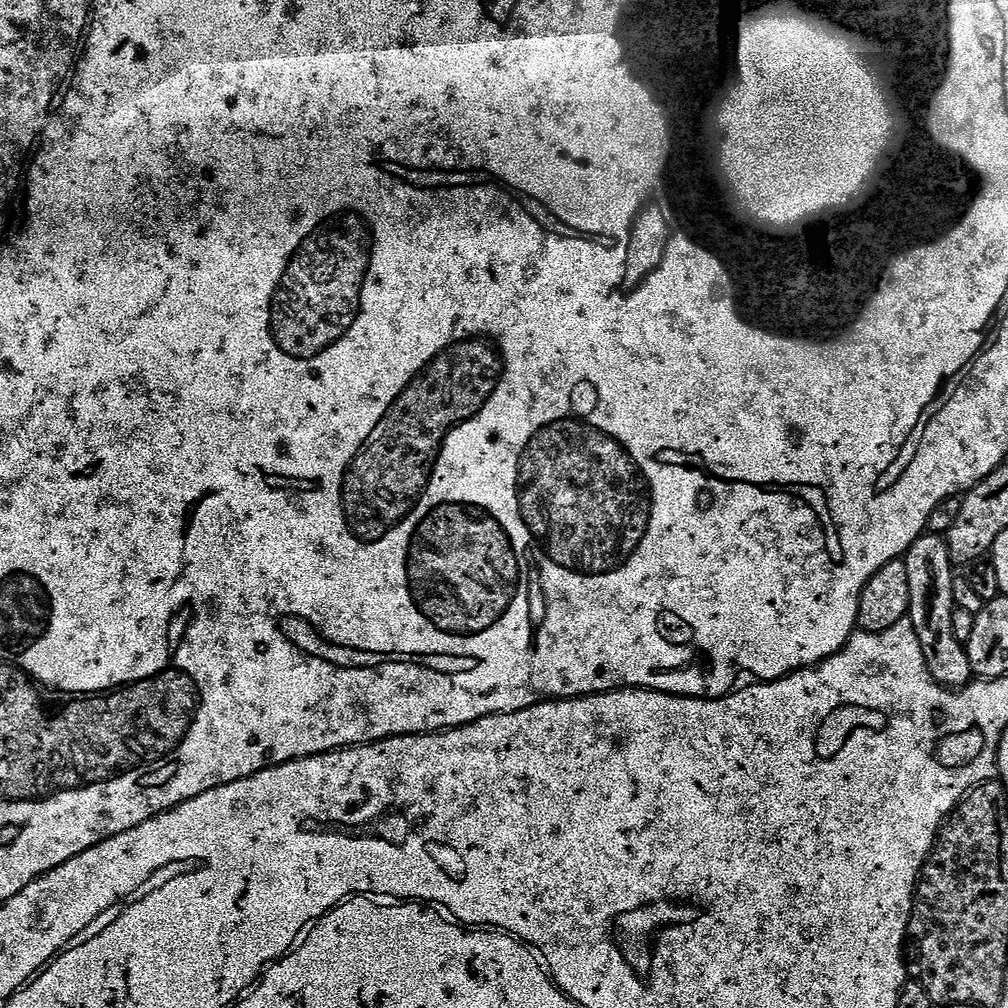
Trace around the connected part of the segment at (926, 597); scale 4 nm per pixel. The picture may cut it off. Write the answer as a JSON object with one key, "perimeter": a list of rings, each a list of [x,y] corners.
{"perimeter":[[[925,534],[915,540],[910,550],[902,557],[906,566],[906,575],[910,578],[910,606],[908,607],[907,619],[911,620],[914,626],[914,634],[918,634],[918,642],[922,646],[922,658],[926,658],[926,666],[935,680],[943,686],[959,690],[966,684],[972,683],[974,673],[970,666],[968,649],[954,636],[953,617],[956,610],[954,598],[954,565],[952,555],[948,549],[947,539],[943,535]]]}

